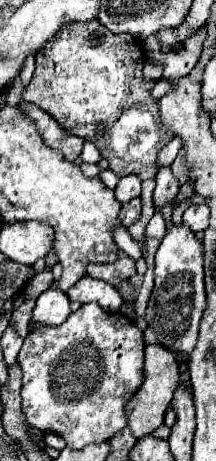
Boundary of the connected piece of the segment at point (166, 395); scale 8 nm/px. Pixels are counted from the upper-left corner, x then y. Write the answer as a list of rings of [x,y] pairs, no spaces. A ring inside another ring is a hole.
[[[148,344],[144,348],[144,380],[136,394],[130,398],[126,404],[126,418],[128,418],[128,428],[136,438],[142,438],[156,430],[164,422],[164,412],[172,400],[172,390],[176,390],[176,378],[178,378],[178,364],[174,356],[160,348],[158,344]]]

